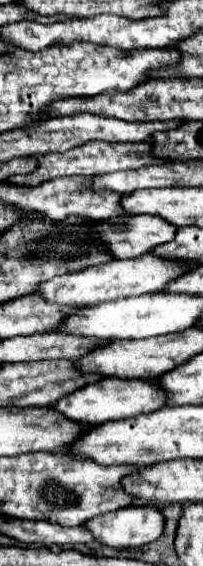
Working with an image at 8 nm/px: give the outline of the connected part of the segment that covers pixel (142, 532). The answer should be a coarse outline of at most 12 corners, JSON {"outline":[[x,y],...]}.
{"outline":[[123,507],[83,527],[97,543],[127,549],[163,533],[157,507]]}

